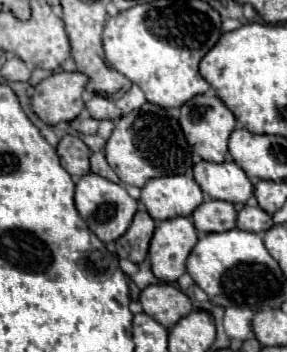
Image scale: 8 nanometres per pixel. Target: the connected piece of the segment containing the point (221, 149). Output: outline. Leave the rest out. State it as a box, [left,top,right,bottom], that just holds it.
[180,93,236,163]

